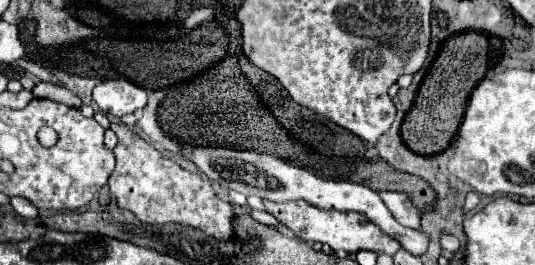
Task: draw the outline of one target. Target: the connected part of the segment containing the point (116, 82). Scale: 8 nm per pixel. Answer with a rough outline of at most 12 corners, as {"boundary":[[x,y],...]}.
{"boundary":[[126,79],[94,87],[96,105],[114,117],[146,105],[146,89]]}

